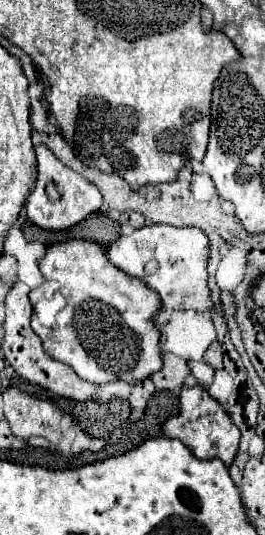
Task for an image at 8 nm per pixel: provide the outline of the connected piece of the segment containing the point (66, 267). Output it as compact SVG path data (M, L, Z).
M67 240L51 244L39 262L39 270L43 274L43 282L35 290L31 290L31 304L35 306L39 300L53 296L53 292L63 294L63 298L67 300L67 306L57 314L53 326L41 324L37 316L33 316L31 322L33 330L43 340L45 352L51 358L71 366L79 378L95 384L105 384L115 378L127 384L137 384L161 370L161 332L155 326L155 316L163 308L161 300L143 282L129 278L125 272L113 266L101 246L89 240Z

